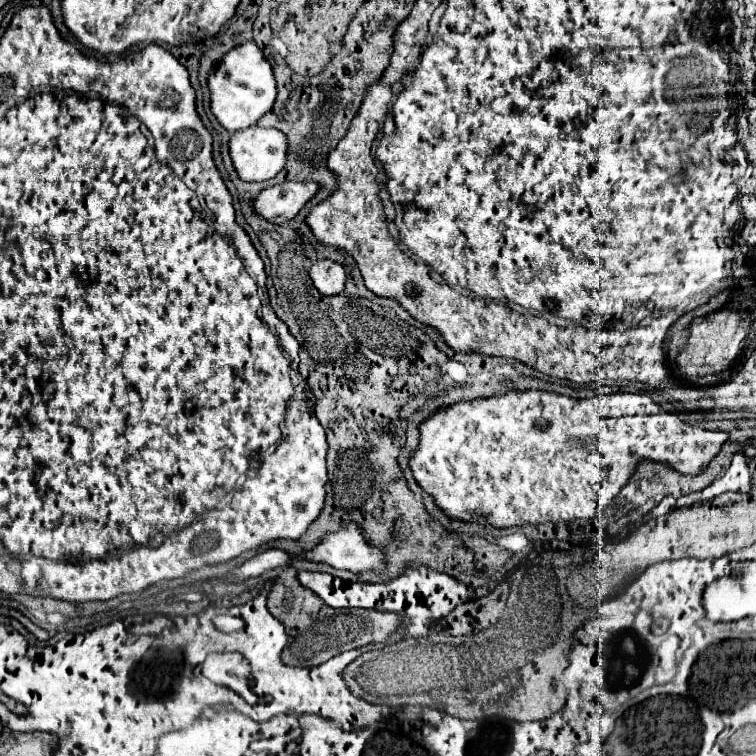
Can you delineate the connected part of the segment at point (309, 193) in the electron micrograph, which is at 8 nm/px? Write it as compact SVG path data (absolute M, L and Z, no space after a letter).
M282 182L258 192L252 200L252 208L258 216L272 224L284 224L292 220L300 208L316 194L314 182Z

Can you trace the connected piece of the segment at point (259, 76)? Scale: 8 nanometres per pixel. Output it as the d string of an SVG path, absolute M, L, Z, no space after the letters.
M244 42L228 50L214 68L214 72L208 76L208 88L210 110L228 132L254 126L258 118L262 118L276 100L276 80L272 66L254 42Z

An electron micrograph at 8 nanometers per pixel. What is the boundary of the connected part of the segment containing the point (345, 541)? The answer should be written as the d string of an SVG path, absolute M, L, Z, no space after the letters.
M344 524L338 532L326 534L326 538L314 550L304 552L304 556L350 572L382 572L386 568L384 550L366 544L362 530L356 524Z

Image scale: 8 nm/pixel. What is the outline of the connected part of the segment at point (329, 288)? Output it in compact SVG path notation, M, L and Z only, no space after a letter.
M318 260L310 268L310 278L312 278L316 290L320 290L324 296L336 296L336 294L344 292L346 270L338 262Z

